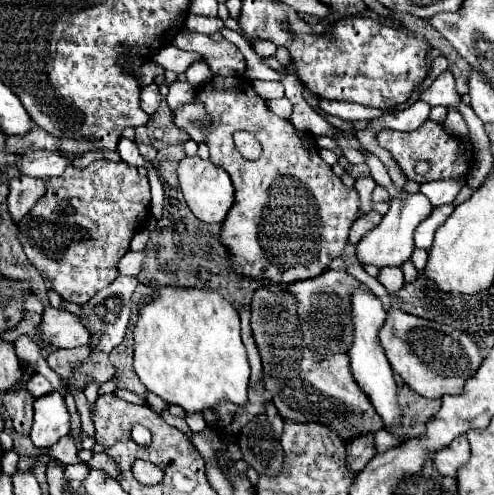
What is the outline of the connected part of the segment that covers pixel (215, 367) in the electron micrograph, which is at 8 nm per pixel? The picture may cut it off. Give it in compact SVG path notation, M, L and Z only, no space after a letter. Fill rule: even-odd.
M162 289L140 305L140 319L134 329L134 369L150 393L162 397L170 405L180 405L186 415L202 415L206 409L220 405L220 401L244 405L248 401L250 367L240 339L238 311L218 293L200 289Z

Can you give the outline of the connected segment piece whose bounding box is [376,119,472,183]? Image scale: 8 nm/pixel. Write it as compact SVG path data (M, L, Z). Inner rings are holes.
M432 119L424 121L422 127L418 127L416 131L412 133L406 133L406 131L394 131L394 129L382 129L378 135L376 135L376 141L380 147L384 149L392 149L392 157L394 161L400 165L400 169L404 171L404 175L416 183L426 183L426 181L440 181L440 179L454 179L454 177L466 177L470 173L470 167L472 167L472 161L458 155L456 151L456 143L458 139L454 139L452 135L448 135L444 131L444 127ZM416 159L428 159L432 161L432 169L426 173L426 175L416 175L414 173L414 163Z

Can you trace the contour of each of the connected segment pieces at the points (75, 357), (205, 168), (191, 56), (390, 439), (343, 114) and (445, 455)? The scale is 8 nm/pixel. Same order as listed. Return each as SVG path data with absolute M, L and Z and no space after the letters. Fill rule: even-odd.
M90 345L76 349L56 349L48 355L46 361L62 377L62 381L68 383L68 377L72 377L70 371L74 371L80 361L86 361L88 353L90 353Z
M184 157L178 165L178 179L180 189L184 195L184 201L192 209L192 213L204 221L204 223L222 223L226 213L230 211L234 203L234 187L228 177L228 173L220 167L216 167L210 161L204 161L200 157Z
M166 45L162 47L156 55L152 55L152 61L162 65L164 69L170 69L174 73L184 73L194 61L204 61L206 63L206 57L204 55L198 55L198 53L190 53L190 51L184 51L184 49L178 49L176 45Z
M381 429L374 434L376 453L384 453L392 447L398 446L403 443L402 439L396 438L388 431Z
M320 99L320 109L328 115L340 117L344 121L372 121L380 119L386 113L394 113L396 109L384 111L384 109L374 109L374 107L364 107L360 103L338 103L330 99Z
M458 437L452 445L448 445L446 449L442 449L440 453L436 453L434 465L438 469L440 475L448 475L448 477L456 477L458 469L462 465L466 465L470 459L470 445L466 441L466 437Z

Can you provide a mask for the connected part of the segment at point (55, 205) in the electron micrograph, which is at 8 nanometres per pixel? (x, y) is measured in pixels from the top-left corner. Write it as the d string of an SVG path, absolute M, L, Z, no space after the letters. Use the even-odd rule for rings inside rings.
M94 161L88 167L68 167L60 177L48 179L44 197L18 223L18 239L28 261L48 277L52 289L62 299L84 305L92 295L110 285L118 277L118 261L128 253L128 243L138 227L150 217L150 187L148 179L138 175L134 165L124 161Z

